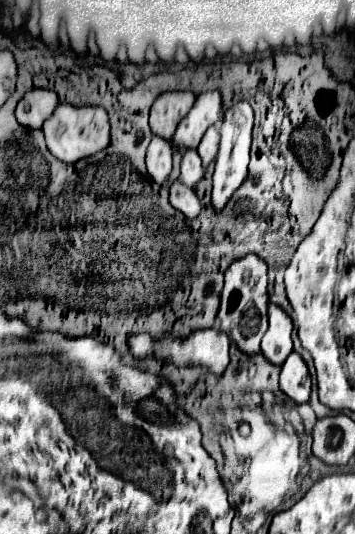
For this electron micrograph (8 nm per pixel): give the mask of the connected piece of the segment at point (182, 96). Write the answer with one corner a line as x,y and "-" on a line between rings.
166,91
162,93
152,109
150,109
150,127
154,135
160,135
164,139
170,139
174,135
174,129
182,117
190,111
194,105
196,95
192,91

